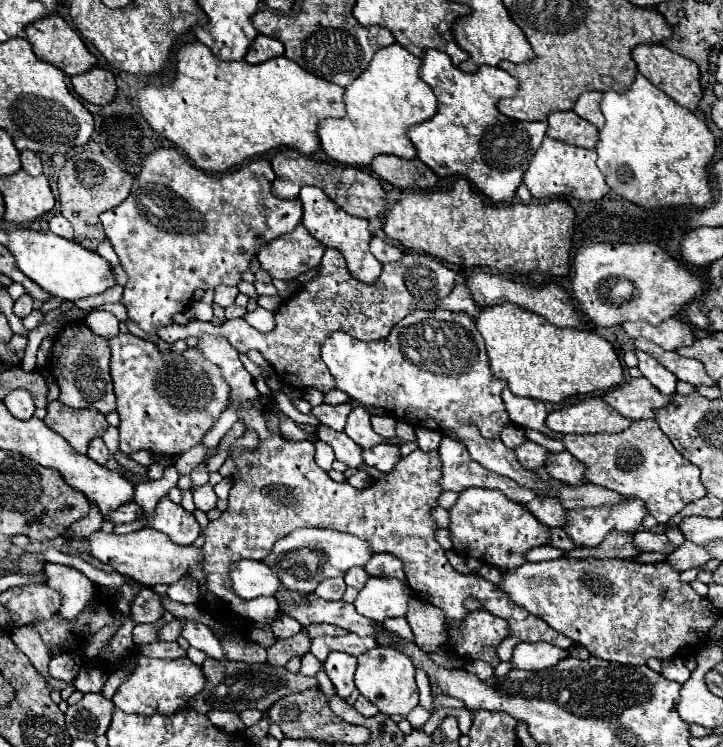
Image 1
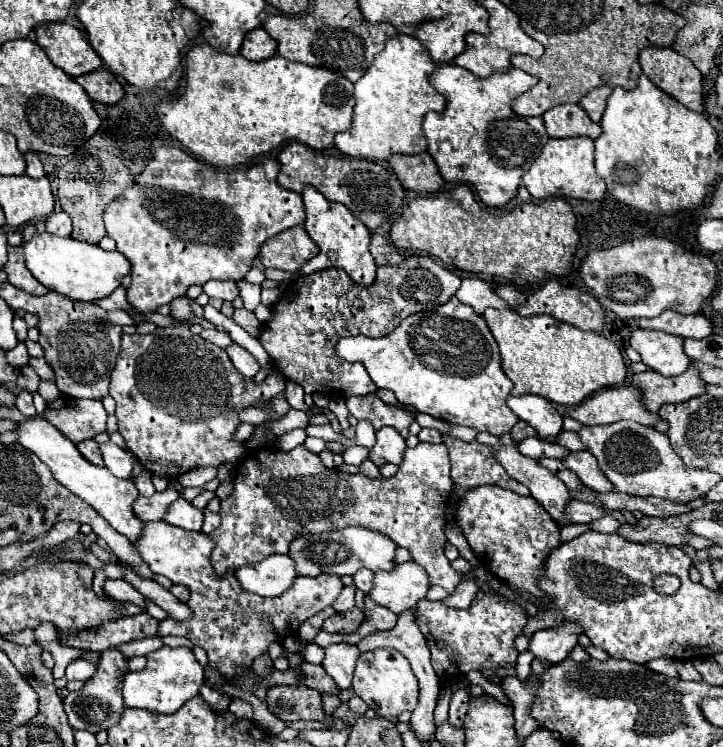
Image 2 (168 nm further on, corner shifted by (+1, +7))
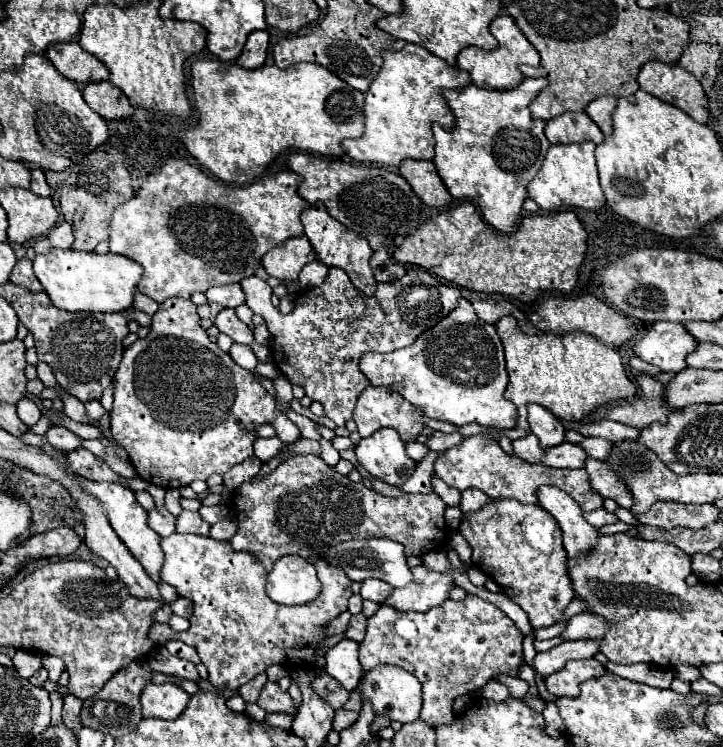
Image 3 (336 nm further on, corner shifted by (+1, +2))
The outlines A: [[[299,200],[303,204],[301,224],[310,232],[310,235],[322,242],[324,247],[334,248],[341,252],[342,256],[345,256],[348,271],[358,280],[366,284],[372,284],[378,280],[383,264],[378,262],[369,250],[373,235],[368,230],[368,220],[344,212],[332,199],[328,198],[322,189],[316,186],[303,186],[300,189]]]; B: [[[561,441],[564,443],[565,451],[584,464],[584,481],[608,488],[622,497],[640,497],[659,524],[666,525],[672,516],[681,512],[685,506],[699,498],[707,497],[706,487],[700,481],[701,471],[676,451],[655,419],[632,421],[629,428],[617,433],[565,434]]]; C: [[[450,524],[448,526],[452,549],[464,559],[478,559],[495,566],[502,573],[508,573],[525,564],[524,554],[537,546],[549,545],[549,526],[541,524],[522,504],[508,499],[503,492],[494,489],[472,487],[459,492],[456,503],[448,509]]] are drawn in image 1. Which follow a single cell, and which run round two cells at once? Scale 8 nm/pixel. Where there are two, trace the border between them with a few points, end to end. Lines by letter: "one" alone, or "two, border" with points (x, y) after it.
A: one
B: one
C: one

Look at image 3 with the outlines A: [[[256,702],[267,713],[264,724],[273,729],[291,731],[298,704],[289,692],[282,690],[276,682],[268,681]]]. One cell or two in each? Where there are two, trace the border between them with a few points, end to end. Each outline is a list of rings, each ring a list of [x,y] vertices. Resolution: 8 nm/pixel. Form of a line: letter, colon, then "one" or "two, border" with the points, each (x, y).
A: two, border (294, 712), (280, 713), (267, 713)

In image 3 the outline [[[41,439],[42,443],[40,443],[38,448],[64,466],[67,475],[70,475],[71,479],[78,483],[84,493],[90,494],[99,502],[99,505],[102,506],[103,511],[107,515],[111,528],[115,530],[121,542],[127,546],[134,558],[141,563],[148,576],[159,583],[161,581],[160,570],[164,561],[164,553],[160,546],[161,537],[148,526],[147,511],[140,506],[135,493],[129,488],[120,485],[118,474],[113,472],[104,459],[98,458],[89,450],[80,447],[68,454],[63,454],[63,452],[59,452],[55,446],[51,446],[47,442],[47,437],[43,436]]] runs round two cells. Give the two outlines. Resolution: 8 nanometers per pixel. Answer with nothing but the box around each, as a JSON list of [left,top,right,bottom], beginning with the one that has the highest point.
[[38,436,164,583],[66,447,119,482]]

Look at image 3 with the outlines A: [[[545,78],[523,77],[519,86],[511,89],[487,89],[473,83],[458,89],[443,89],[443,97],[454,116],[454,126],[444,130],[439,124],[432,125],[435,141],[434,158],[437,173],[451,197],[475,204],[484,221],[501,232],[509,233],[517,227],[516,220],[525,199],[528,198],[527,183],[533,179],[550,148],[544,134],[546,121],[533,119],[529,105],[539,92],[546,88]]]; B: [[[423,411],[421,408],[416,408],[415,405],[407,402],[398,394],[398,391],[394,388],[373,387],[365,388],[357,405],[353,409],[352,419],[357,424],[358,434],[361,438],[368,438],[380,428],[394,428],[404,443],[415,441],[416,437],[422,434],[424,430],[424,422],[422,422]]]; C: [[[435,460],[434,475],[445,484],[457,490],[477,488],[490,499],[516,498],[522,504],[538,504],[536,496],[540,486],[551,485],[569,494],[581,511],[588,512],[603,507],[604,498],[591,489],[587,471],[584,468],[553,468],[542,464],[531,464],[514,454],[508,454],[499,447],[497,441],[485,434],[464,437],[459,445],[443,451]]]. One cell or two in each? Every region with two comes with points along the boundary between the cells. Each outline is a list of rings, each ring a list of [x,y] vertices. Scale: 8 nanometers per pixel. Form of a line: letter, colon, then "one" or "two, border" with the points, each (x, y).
A: one
B: one
C: one

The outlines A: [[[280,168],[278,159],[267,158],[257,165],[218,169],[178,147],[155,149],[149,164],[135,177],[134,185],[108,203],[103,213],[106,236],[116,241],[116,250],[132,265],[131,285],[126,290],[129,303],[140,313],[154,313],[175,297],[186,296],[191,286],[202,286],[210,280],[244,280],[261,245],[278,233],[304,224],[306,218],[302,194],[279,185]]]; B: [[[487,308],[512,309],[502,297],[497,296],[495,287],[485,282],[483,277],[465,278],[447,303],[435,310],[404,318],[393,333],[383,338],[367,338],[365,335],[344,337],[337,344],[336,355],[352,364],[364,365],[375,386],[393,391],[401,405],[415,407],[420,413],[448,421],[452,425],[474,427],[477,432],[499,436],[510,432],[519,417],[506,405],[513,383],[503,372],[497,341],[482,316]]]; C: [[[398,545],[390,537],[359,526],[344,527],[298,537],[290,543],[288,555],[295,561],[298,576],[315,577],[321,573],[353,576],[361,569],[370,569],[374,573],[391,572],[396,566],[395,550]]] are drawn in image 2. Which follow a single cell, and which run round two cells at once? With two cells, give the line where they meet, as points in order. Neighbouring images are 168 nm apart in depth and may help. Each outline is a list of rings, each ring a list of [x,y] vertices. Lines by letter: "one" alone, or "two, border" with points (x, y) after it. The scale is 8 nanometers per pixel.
A: one
B: two, border (453, 296), (468, 304), (481, 315)
C: one

